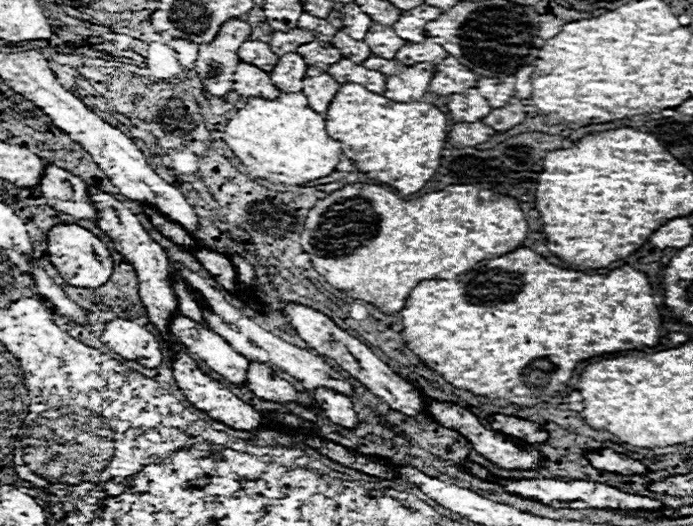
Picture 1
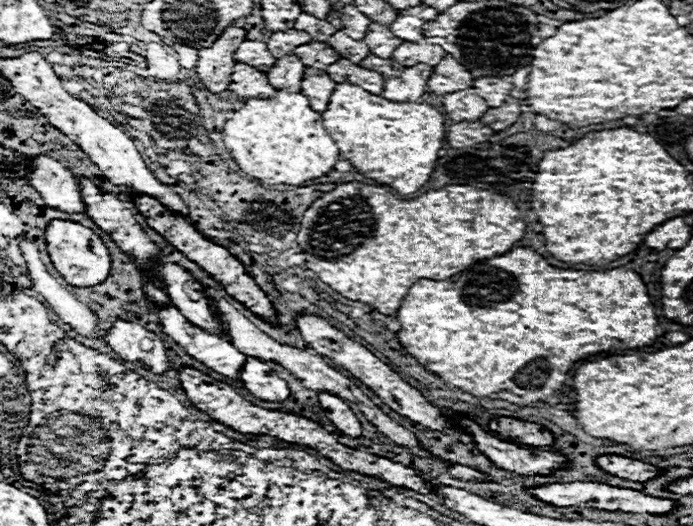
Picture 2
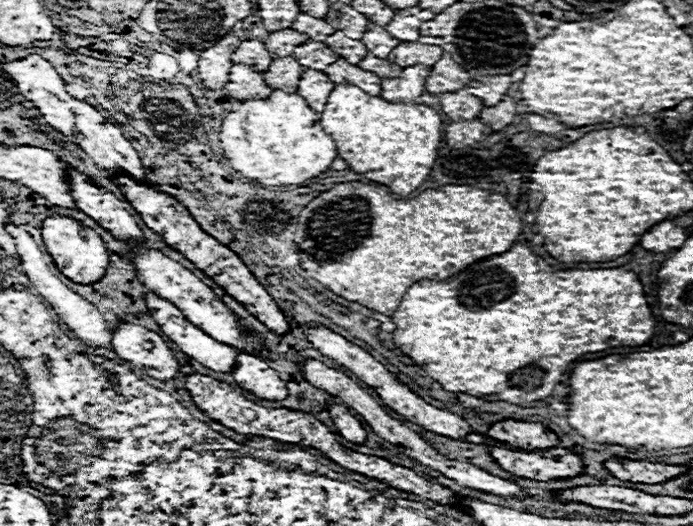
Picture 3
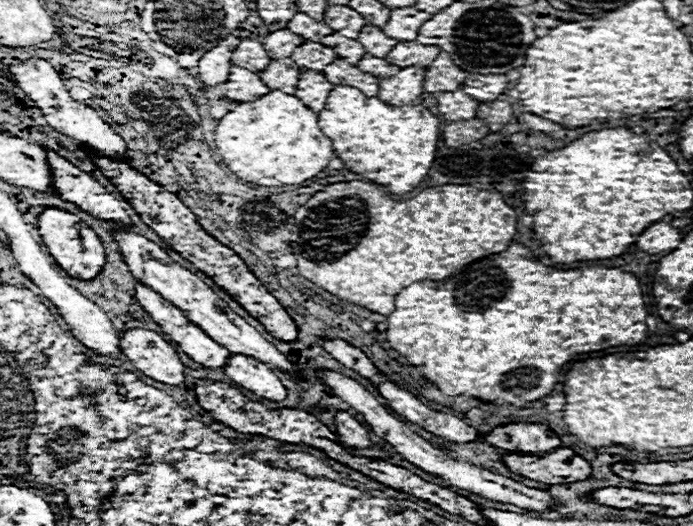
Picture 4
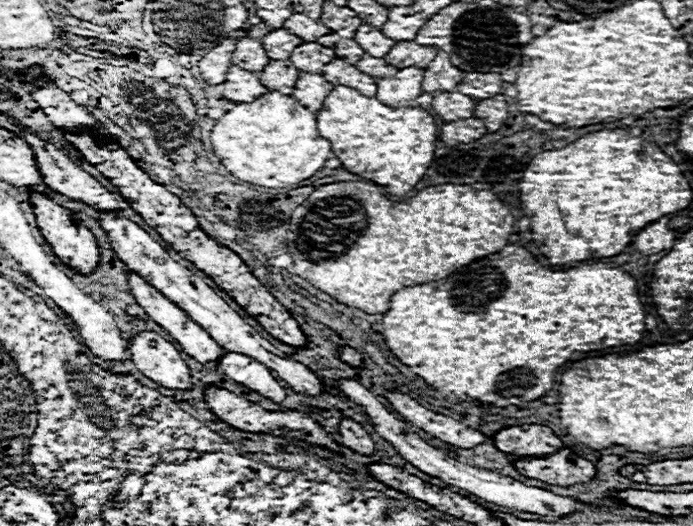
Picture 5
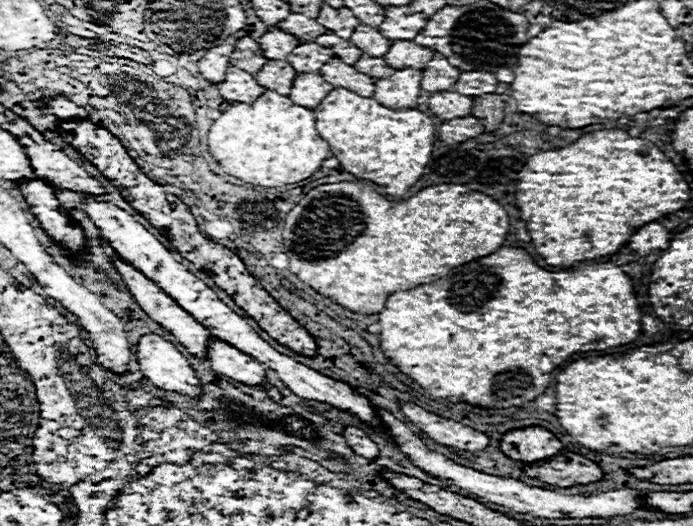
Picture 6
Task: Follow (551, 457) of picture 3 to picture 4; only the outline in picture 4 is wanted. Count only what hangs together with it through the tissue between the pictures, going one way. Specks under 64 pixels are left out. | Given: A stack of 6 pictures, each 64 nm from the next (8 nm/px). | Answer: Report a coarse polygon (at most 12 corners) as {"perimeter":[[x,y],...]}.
{"perimeter":[[570,448],[542,456],[506,454],[516,474],[544,484],[572,484],[592,466]]}

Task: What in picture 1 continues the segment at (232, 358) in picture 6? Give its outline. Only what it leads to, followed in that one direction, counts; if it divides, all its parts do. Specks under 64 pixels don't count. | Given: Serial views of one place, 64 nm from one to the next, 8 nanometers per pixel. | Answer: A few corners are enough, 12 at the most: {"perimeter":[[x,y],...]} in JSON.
{"perimeter":[[250,362],[246,386],[268,402],[312,404],[266,364]]}

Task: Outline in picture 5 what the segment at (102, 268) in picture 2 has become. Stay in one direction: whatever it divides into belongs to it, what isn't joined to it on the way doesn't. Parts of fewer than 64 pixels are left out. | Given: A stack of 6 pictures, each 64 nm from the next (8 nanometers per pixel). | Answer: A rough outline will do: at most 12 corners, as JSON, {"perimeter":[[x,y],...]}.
{"perimeter":[[30,190],[38,228],[78,272],[98,266],[94,234],[70,210]]}

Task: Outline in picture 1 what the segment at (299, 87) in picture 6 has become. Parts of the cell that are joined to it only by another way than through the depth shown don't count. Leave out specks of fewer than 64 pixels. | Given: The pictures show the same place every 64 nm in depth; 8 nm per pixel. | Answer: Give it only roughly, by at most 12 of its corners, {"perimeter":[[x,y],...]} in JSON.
{"perimeter":[[308,66],[302,92],[310,108],[324,114],[340,84]]}

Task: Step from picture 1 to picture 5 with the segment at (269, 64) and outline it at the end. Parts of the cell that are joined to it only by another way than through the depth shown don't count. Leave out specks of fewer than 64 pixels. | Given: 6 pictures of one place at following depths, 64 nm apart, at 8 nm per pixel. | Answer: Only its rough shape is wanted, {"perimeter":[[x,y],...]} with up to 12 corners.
{"perimeter":[[240,38],[232,64],[260,72],[270,58],[256,38]]}

